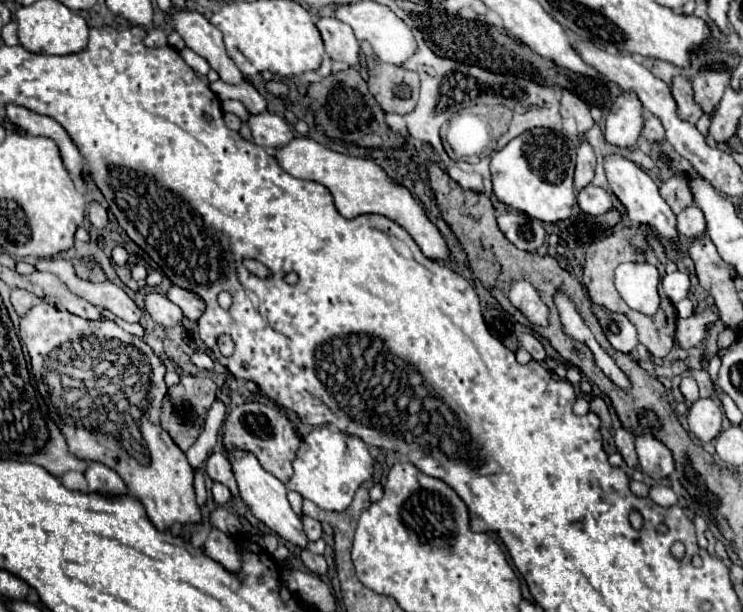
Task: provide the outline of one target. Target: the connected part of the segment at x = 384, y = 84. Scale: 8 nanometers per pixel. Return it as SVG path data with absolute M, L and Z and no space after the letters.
M361 42L361 50L369 70L369 92L375 96L385 112L407 114L415 108L419 96L419 76L395 64L381 62L367 42Z

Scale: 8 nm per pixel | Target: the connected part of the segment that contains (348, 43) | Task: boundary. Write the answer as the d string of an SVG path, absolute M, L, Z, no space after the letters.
M319 18L315 24L323 36L325 52L333 60L347 62L349 66L359 62L359 42L351 26L347 26L337 18Z

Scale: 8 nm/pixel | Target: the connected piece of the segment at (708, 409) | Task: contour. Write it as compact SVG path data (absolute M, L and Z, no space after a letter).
M699 398L687 416L689 422L689 430L701 440L701 442L711 442L719 430L721 430L721 418L723 412L719 414L719 406L717 400L713 398Z

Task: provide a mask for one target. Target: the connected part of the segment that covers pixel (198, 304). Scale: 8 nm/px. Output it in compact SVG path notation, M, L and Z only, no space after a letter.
M171 286L169 292L167 292L167 298L173 304L177 304L189 320L197 320L203 314L203 308L205 308L203 300L199 300L199 296L195 296L189 290L183 290L179 286Z

